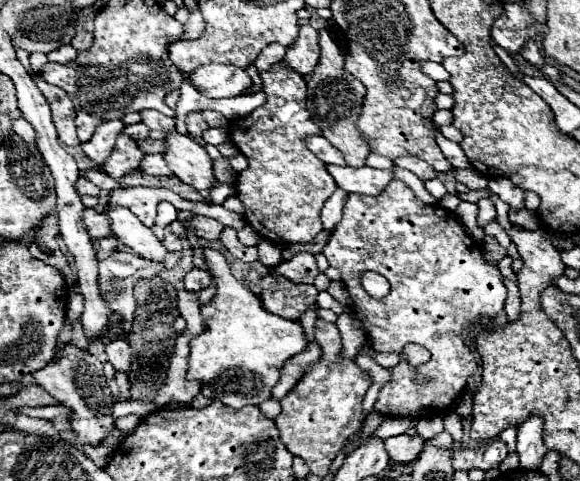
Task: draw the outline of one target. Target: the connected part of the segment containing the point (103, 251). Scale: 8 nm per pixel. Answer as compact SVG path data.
M99 239L95 241L95 251L97 251L97 259L105 259L109 257L113 251L117 251L117 241L115 239Z

